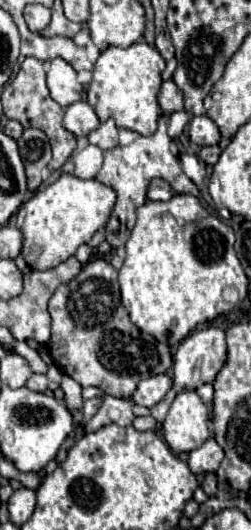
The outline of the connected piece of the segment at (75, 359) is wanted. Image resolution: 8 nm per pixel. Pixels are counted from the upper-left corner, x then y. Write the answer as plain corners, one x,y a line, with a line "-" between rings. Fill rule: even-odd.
89,260
83,270
69,282
55,290
49,300
49,314
53,322
53,334
47,342
47,350
55,362
55,366
77,380
81,386
97,386
105,394
115,398
129,398
129,392
137,386
139,380
165,374
173,366
171,350
167,344
157,342
153,336
143,336
141,330
131,322
129,312
121,304
119,284
117,284
117,270
105,260

